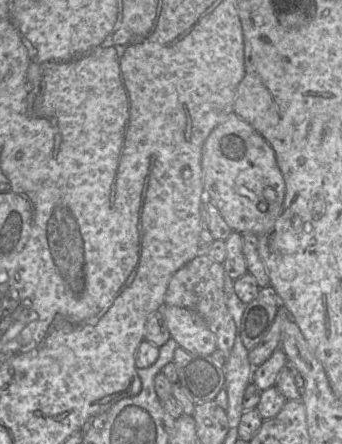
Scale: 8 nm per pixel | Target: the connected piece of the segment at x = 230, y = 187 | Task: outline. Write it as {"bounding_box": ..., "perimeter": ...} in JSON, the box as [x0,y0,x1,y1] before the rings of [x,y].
{"bounding_box":[201,114,286,236],"perimeter":[[[235,114],[220,122],[203,144],[201,166],[204,200],[210,201],[218,209],[234,232],[260,236],[273,228],[282,212],[286,191],[285,181],[277,165],[274,150],[250,124]]]}

